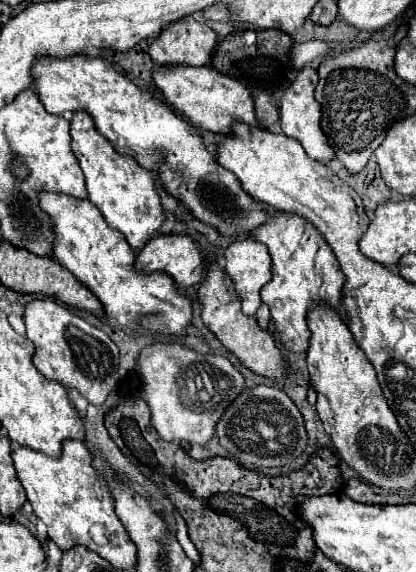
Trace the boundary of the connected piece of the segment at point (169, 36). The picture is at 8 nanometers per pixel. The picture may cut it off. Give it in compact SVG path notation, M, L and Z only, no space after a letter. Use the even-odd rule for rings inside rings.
M192 16L164 26L158 38L150 40L148 54L154 64L210 66L210 50L216 46L216 34L210 26Z

